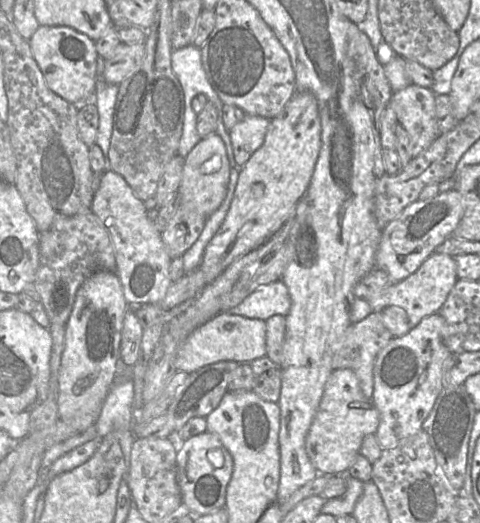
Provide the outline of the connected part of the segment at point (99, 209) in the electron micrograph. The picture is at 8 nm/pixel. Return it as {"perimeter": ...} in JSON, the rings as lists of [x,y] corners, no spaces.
{"perimeter":[[[105,171],[100,175],[91,205],[91,211],[109,232],[116,259],[116,274],[120,279],[128,307],[158,304],[172,284],[169,273],[172,259],[166,252],[161,233],[157,230],[155,223],[148,219],[143,202],[135,195],[122,176],[113,171]]]}

